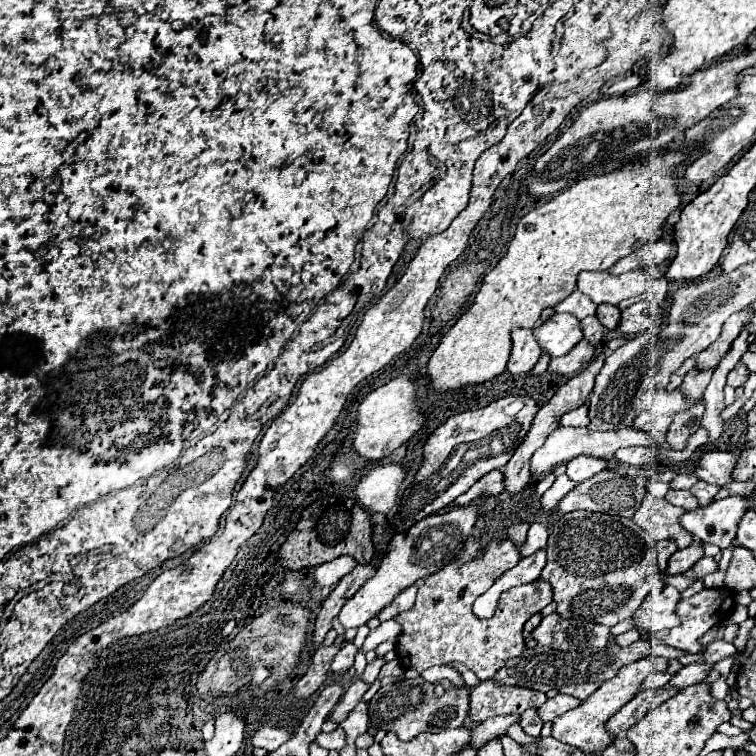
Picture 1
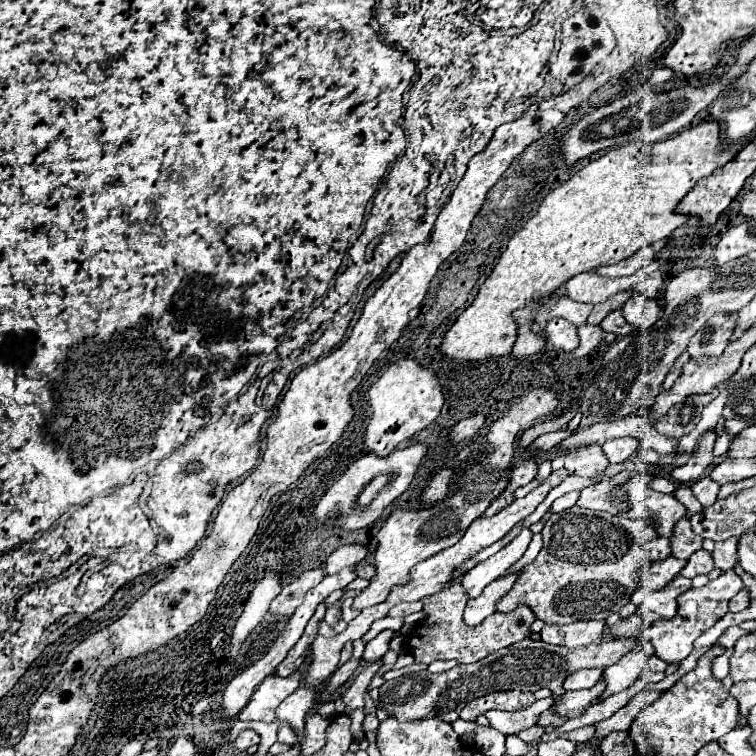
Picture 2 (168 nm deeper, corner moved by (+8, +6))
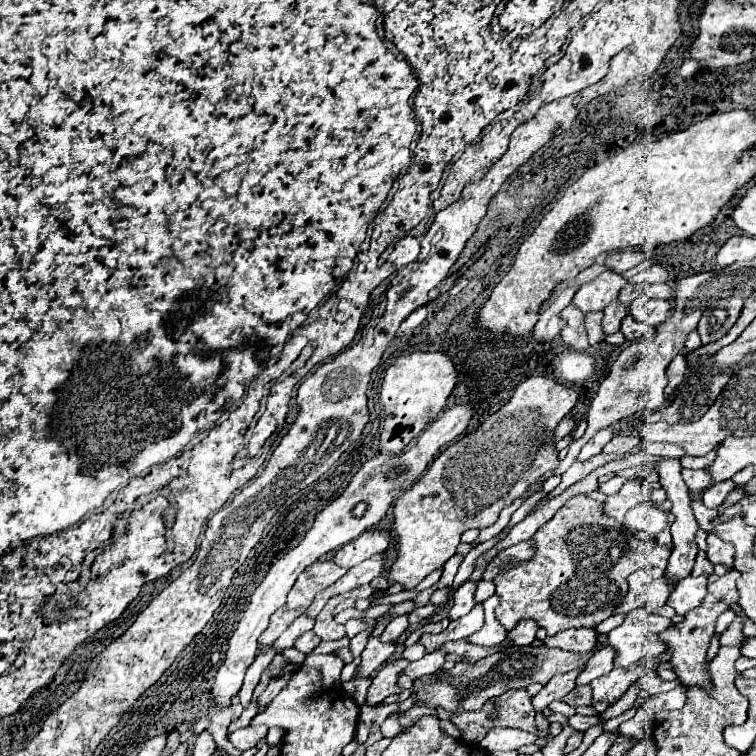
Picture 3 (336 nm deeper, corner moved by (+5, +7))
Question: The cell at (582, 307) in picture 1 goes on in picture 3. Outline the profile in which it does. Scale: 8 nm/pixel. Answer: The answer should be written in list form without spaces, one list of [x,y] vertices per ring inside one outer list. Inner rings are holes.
[[[592,312],[586,314],[586,332],[588,332],[588,340],[590,344],[598,344],[606,338],[604,330],[602,330],[602,312]]]

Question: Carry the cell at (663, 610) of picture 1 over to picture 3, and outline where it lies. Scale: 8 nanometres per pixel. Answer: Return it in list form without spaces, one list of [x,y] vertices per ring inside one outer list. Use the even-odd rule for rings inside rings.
[[[688,576],[682,582],[678,582],[678,586],[672,590],[670,598],[668,598],[668,606],[672,606],[676,610],[676,614],[684,616],[686,612],[690,612],[692,608],[700,606],[702,600],[706,598],[708,590],[708,576]]]

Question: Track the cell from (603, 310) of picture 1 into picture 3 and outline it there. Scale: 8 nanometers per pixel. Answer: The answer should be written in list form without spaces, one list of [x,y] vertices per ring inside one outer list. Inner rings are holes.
[[[630,314],[624,318],[624,322],[622,322],[622,330],[620,330],[624,336],[626,336],[626,340],[628,342],[632,342],[632,340],[638,340],[638,338],[644,338],[644,336],[648,336],[648,334],[654,334],[654,328],[650,328],[650,326],[646,326],[646,324],[642,324],[642,322],[636,322]]]

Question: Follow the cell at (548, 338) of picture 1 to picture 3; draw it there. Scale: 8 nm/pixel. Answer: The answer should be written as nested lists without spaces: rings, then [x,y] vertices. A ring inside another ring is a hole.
[[[570,304],[562,312],[562,318],[566,320],[566,326],[562,328],[562,340],[578,352],[586,350],[588,348],[588,334],[584,328],[584,314],[576,306]]]

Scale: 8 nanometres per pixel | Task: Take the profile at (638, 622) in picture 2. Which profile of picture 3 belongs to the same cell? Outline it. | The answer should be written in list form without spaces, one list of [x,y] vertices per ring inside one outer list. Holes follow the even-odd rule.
[[[644,608],[628,612],[624,616],[624,622],[608,634],[610,644],[618,650],[616,666],[628,668],[630,664],[640,662],[642,658],[656,660],[666,650],[666,644],[658,638],[658,634],[670,628],[672,624],[674,622],[670,618],[658,616]],[[634,622],[656,622],[656,624],[634,624]],[[630,624],[632,632],[628,632]]]

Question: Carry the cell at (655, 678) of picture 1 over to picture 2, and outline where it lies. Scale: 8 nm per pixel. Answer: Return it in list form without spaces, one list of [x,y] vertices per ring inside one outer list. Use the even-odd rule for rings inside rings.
[[[585,725],[585,727],[581,727],[581,729],[575,729],[575,731],[571,731],[571,733],[563,733],[561,737],[565,737],[565,739],[571,739],[571,741],[575,741],[575,743],[585,743],[589,737],[593,737],[593,733],[595,733],[595,725]]]

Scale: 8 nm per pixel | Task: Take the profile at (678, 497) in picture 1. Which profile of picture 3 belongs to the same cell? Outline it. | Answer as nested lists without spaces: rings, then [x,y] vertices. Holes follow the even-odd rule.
[[[694,500],[694,502],[692,502],[692,510],[694,510],[694,516],[696,516],[698,526],[700,526],[702,530],[706,530],[706,532],[712,532],[712,530],[714,530],[712,520],[718,516],[718,510],[706,508],[700,500]]]

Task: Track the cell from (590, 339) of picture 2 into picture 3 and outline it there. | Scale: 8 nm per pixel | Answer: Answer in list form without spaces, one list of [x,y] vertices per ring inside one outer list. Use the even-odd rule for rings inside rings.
[[[614,300],[604,308],[604,320],[602,320],[602,328],[606,334],[614,334],[620,330],[622,318],[628,314],[628,306]]]

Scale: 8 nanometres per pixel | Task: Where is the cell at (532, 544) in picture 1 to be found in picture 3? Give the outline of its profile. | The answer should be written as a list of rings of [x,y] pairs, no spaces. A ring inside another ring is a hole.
[[[464,582],[456,592],[454,592],[454,604],[448,612],[448,620],[458,620],[464,614],[468,614],[474,608],[474,590],[476,590],[476,582]]]

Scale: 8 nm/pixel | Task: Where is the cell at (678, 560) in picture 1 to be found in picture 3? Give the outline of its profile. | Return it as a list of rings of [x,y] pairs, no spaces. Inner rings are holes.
[[[638,570],[628,576],[630,590],[626,598],[622,600],[622,606],[618,606],[618,614],[626,614],[636,608],[660,608],[668,602],[668,596],[672,592],[672,586],[666,578],[652,578],[646,570]]]

